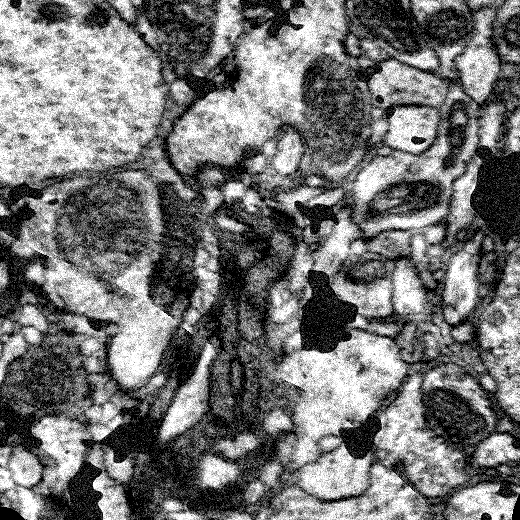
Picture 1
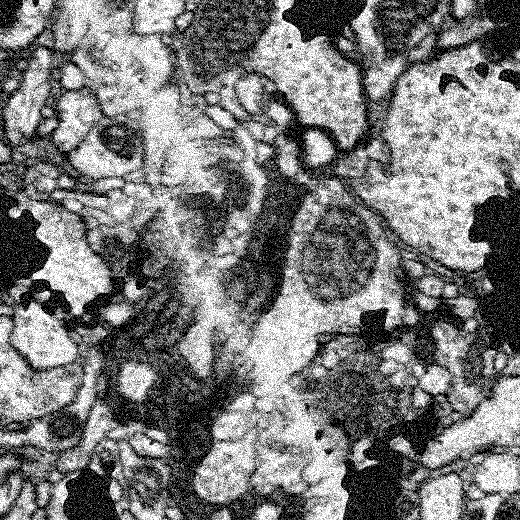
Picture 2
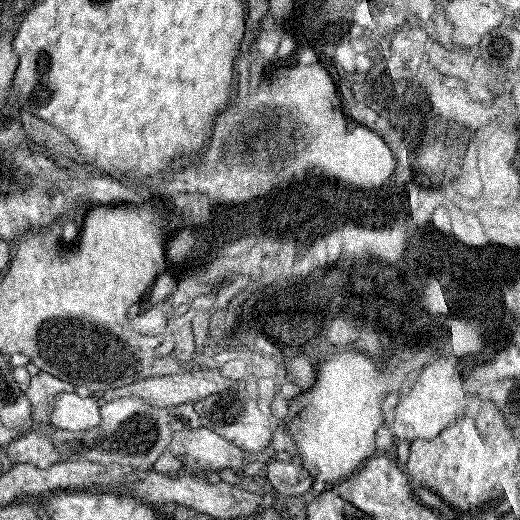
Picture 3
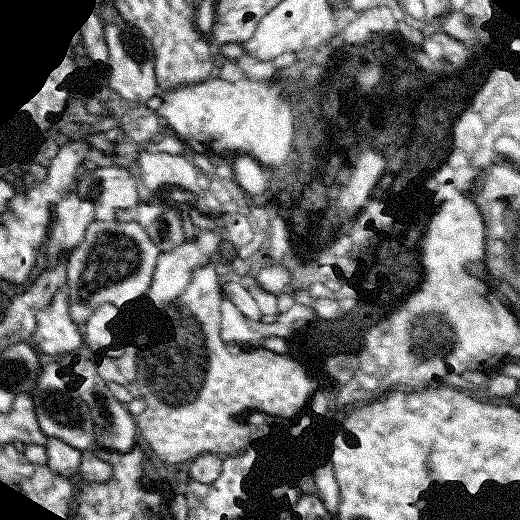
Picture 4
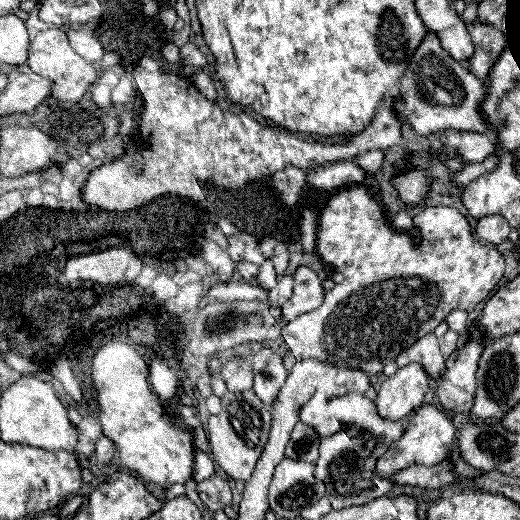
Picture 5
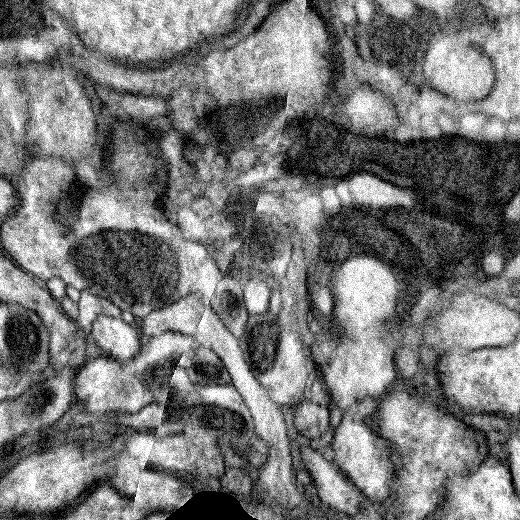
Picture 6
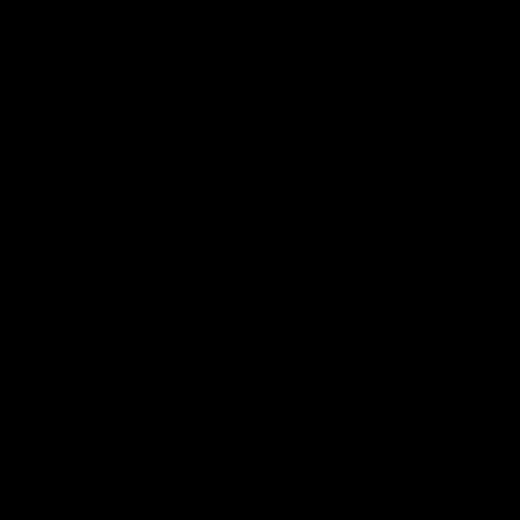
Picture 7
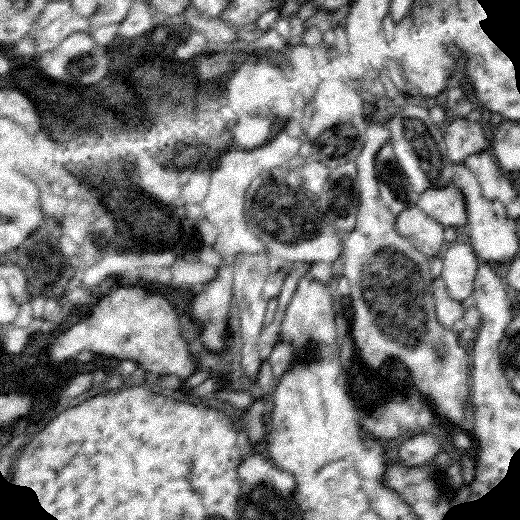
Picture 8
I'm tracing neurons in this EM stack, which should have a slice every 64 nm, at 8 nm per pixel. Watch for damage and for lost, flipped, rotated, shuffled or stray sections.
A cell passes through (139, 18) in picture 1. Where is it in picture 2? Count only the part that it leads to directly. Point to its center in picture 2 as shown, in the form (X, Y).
(425, 48)

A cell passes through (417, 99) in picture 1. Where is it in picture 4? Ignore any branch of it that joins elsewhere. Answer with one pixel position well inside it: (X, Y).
(121, 371)

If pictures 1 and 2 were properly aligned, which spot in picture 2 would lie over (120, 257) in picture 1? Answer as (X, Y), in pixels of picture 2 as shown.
(311, 278)

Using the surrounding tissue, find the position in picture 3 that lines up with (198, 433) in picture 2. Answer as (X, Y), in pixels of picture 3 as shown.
(488, 258)

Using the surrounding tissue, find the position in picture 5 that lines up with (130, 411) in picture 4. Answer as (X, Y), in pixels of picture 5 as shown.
(464, 321)

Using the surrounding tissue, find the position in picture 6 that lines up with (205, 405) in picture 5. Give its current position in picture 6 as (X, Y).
(292, 324)

